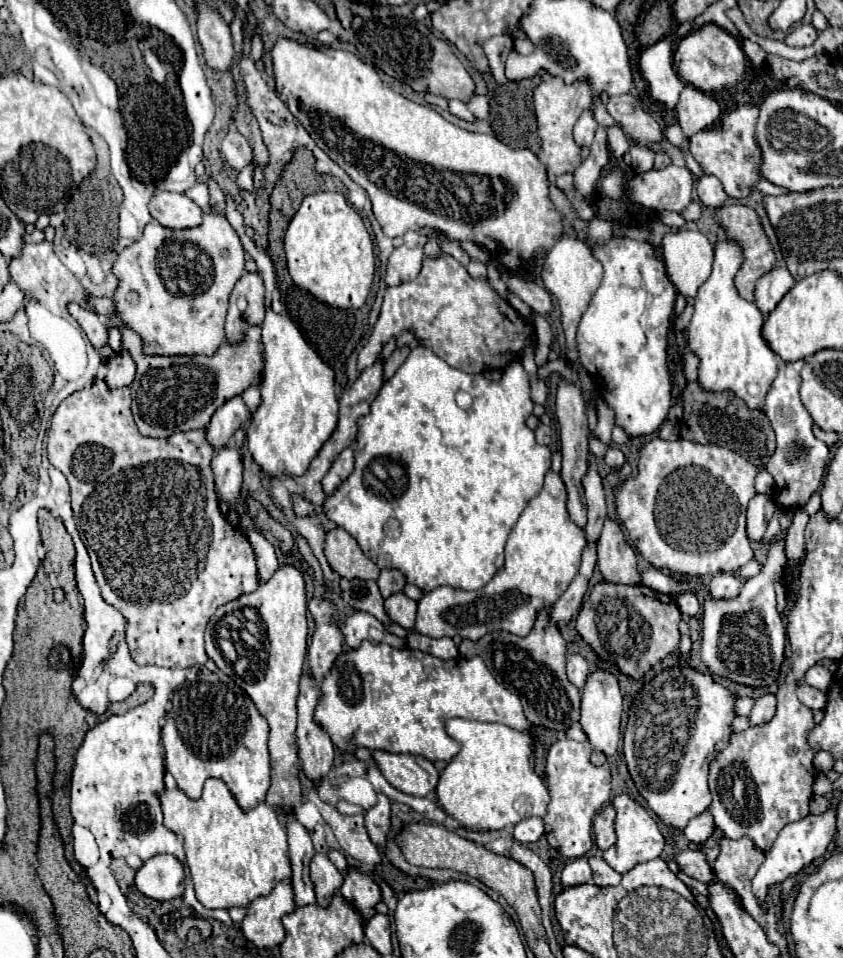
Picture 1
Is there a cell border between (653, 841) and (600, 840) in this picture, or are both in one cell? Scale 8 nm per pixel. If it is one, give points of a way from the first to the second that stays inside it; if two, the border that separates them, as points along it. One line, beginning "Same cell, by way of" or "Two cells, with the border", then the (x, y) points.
Two cells, with the border (600, 852), (608, 850), (616, 842), (616, 834), (614, 829), (616, 812), (612, 805), (609, 804)

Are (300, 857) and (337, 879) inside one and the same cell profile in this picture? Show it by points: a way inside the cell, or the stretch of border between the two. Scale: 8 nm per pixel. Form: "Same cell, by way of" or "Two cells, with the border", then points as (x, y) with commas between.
Two cells, with the border (316, 852), (313, 858), (311, 858), (309, 864), (310, 879), (316, 896), (316, 903)

